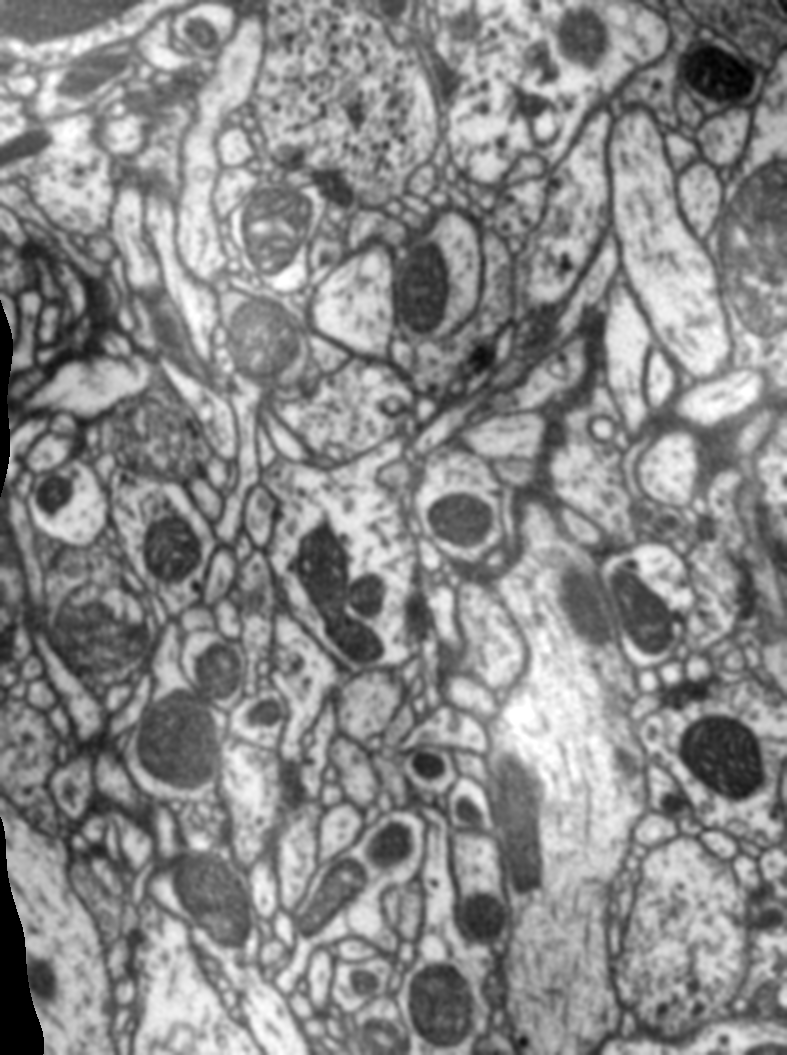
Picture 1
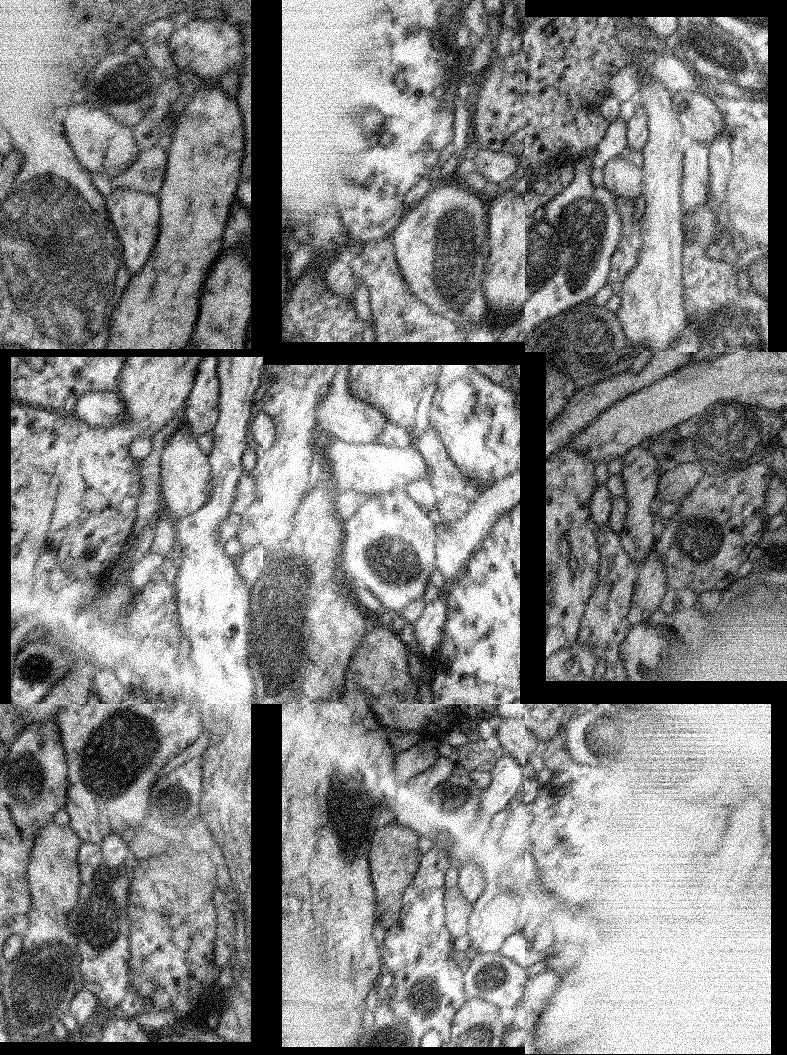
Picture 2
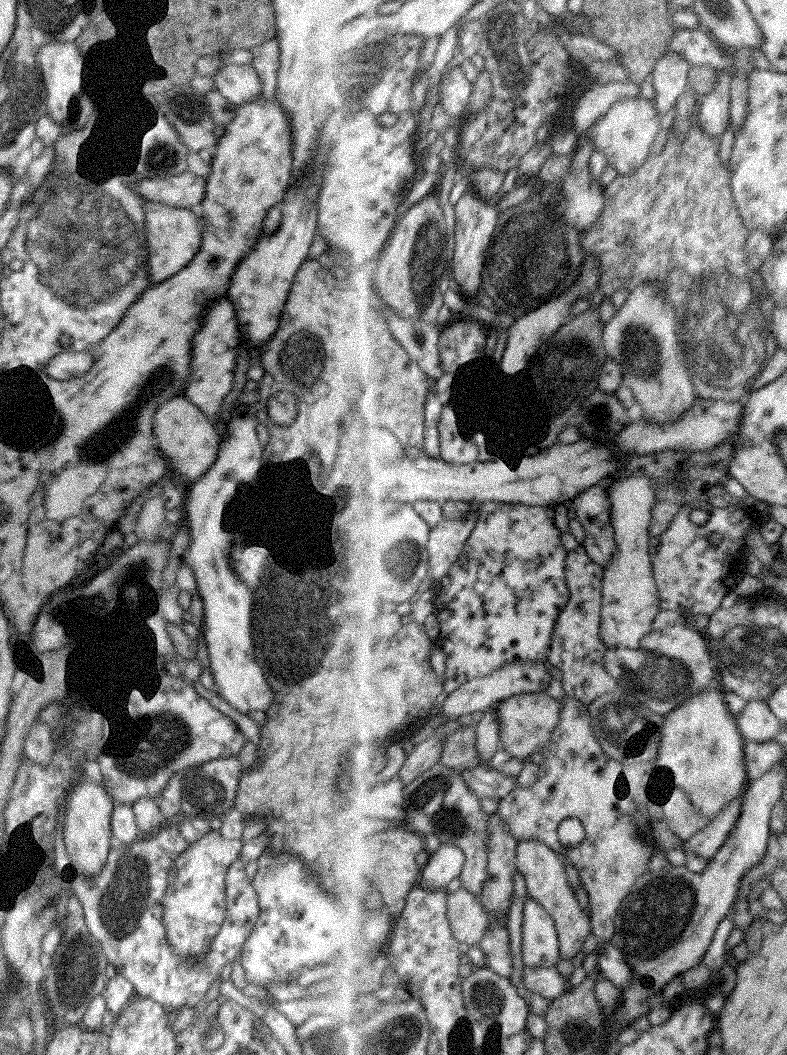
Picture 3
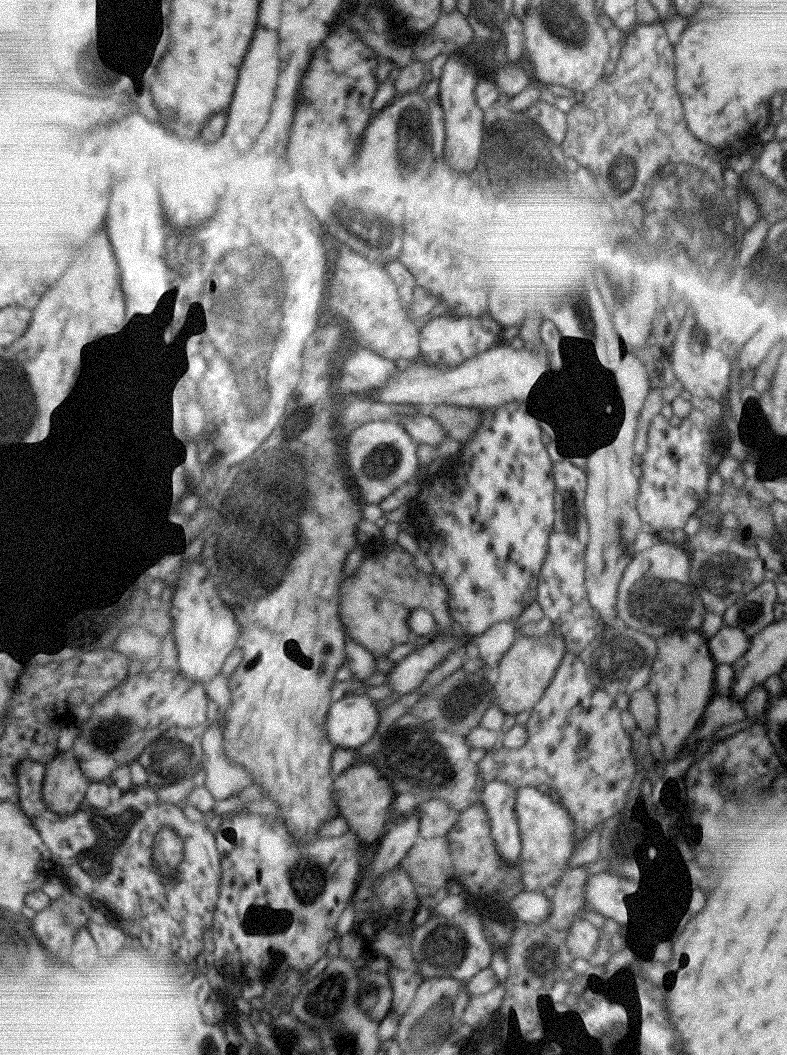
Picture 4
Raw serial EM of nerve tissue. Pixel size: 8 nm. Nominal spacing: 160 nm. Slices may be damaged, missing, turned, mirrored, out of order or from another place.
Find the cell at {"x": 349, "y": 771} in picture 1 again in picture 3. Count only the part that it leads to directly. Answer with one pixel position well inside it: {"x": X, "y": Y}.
{"x": 497, "y": 893}

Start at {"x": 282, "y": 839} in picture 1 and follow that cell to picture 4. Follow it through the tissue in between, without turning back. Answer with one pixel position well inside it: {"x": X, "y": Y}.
{"x": 575, "y": 739}

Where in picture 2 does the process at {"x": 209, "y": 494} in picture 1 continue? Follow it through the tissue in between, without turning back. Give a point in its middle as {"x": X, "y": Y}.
{"x": 673, "y": 486}

